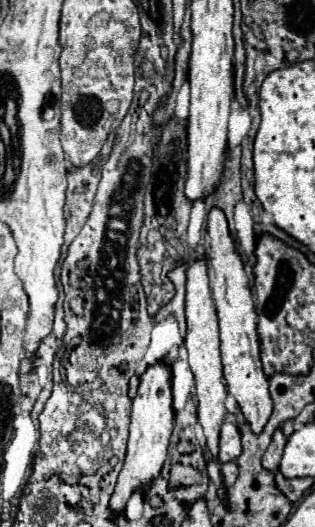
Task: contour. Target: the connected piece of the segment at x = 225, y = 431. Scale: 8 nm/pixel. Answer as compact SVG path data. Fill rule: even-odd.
M226 421L220 427L220 453L218 453L218 461L220 463L228 463L234 461L242 451L242 443L240 443L240 429L236 423Z

